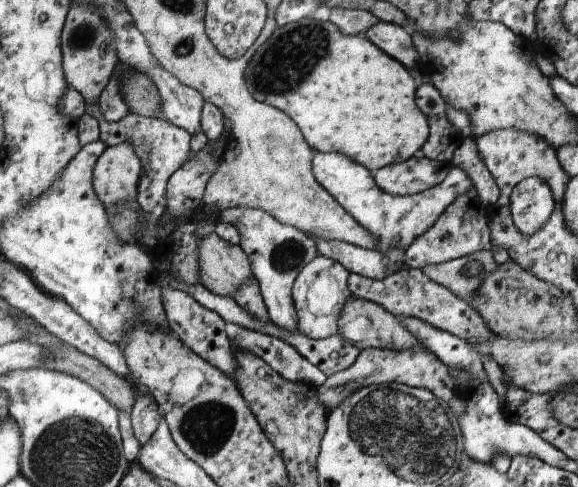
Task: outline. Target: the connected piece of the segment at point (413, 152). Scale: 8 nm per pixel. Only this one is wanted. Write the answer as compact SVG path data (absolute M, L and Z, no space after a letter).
M304 18L277 26L274 40L268 38L250 59L245 70L245 83L258 102L268 103L284 110L286 114L292 114L292 118L300 122L300 130L304 130L303 137L314 151L342 152L373 174L385 166L406 162L410 157L419 155L422 145L430 136L427 115L418 105L414 106L418 81L410 76L410 70L380 50L365 35L345 35L330 20Z

